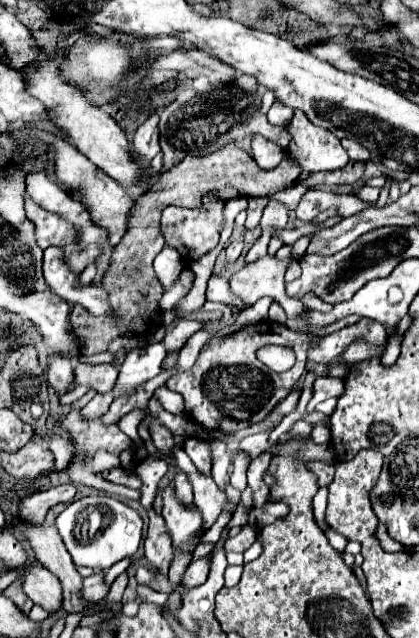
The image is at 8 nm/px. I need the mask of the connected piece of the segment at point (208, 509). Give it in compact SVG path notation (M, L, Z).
M173 447L171 449L171 457L175 461L175 465L179 467L179 471L183 471L193 487L193 495L195 495L195 505L201 509L201 515L203 515L203 527L199 531L199 537L217 521L219 513L221 513L221 507L223 503L227 501L225 493L221 493L215 485L215 481L211 477L205 477L201 475L191 459L185 455L185 451L181 447Z

